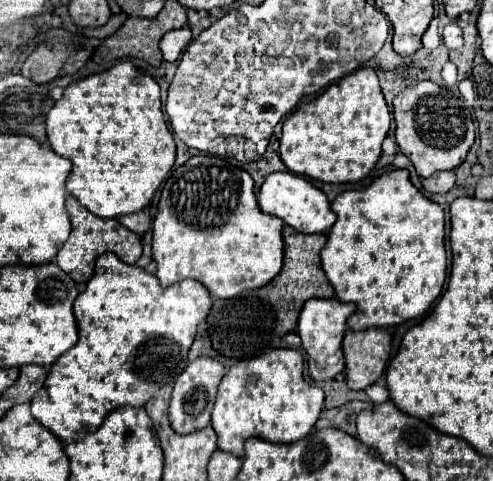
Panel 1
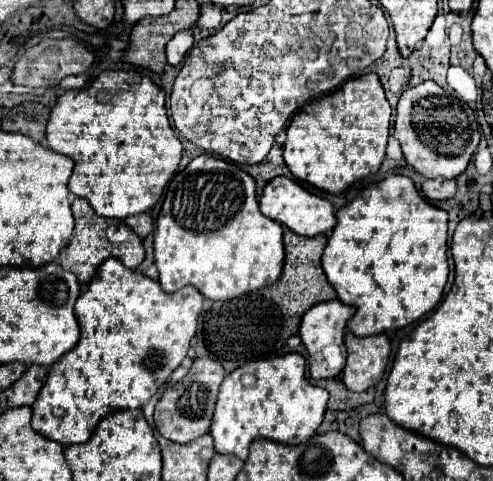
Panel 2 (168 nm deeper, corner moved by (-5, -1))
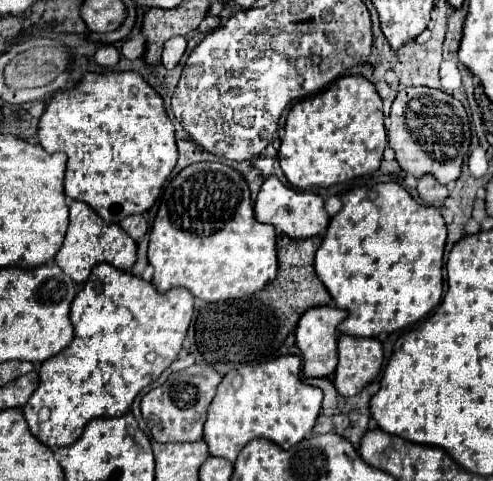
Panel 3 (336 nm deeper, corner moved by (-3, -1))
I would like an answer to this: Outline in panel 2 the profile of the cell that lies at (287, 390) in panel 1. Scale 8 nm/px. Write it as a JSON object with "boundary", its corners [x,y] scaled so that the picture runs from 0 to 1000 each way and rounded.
{"boundary":[[[611,736],[505,748],[448,798],[428,873],[436,936],[501,956],[505,923],[517,911],[546,911],[586,927],[623,919],[655,877],[663,827],[667,815],[659,807],[635,802],[619,786],[619,744]]]}

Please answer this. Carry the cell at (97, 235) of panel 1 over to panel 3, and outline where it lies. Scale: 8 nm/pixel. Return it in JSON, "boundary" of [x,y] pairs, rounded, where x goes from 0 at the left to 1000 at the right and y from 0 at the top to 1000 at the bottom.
{"boundary":[[[148,420],[140,432],[140,474],[124,520],[112,528],[112,549],[148,578],[152,586],[172,586],[193,549],[217,545],[249,565],[262,565],[278,541],[274,499],[241,470],[217,466],[197,441],[189,441],[172,420]]]}

